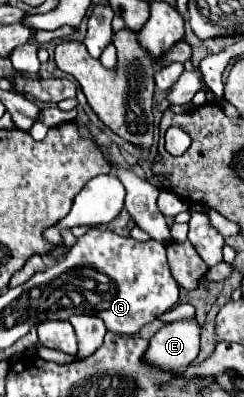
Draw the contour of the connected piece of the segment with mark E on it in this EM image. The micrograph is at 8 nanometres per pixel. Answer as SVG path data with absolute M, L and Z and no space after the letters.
M179 320L163 326L145 350L143 362L149 368L177 372L189 366L199 354L199 324L197 320Z

